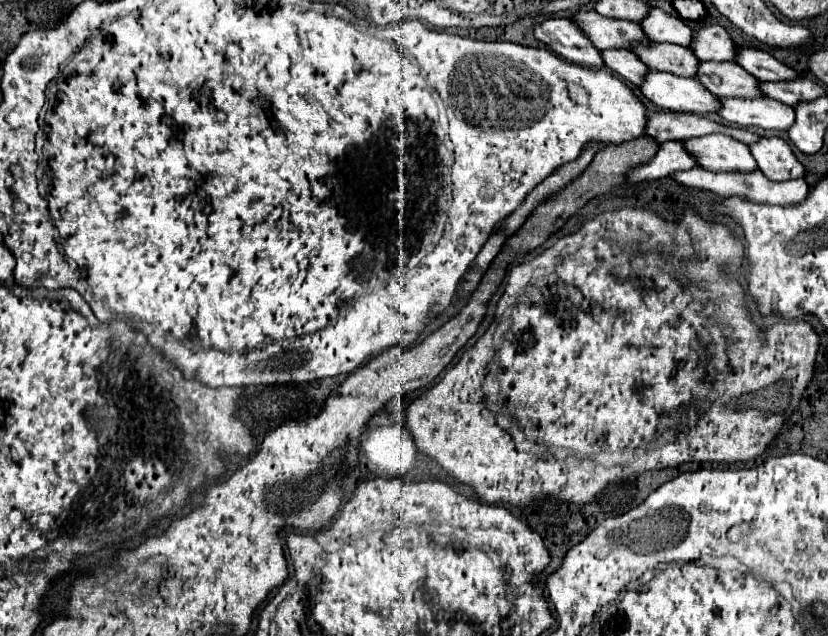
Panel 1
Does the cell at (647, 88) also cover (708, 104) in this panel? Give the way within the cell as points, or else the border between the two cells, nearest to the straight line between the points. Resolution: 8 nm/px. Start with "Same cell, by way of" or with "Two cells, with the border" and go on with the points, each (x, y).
Same cell, by way of (696, 97)

